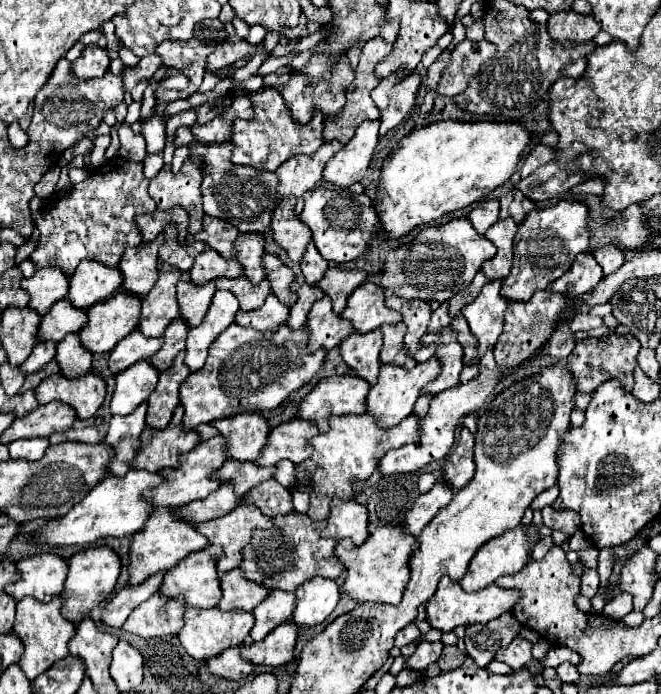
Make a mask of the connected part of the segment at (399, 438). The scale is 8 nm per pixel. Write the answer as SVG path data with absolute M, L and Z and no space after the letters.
M368 412L362 416L334 416L330 420L330 430L314 436L314 440L310 442L314 446L312 458L300 462L296 468L296 490L310 494L308 516L314 520L326 520L330 512L330 502L336 494L342 500L352 498L352 478L370 478L380 458L390 448L402 448L404 444L416 442L420 434L420 418L416 414L410 414L398 426L386 430L378 428L376 418Z

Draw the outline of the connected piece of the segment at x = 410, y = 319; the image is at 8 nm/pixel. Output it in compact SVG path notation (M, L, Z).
M386 294L386 306L398 310L404 316L404 324L408 326L408 332L404 336L404 344L410 350L410 354L422 362L422 360L430 360L436 354L436 344L428 344L426 348L420 344L420 338L426 334L428 330L428 322L432 316L432 308L426 300L404 300L400 296L394 294Z

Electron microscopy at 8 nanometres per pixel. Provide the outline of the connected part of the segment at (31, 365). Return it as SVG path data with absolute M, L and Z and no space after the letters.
M38 342L32 350L32 354L26 358L26 362L22 364L22 368L32 374L36 370L40 370L42 366L46 366L50 360L54 360L56 356L56 342Z

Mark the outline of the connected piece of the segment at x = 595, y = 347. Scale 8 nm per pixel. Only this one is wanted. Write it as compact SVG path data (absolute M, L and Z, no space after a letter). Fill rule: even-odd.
M610 334L606 338L604 336L600 336L600 338L590 338L588 336L580 342L576 342L572 354L568 356L568 370L574 378L576 390L584 392L584 394L592 394L600 384L604 384L606 380L612 380L612 378L618 378L618 380L626 382L626 386L630 390L632 384L634 384L632 370L636 368L638 350L640 350L638 340L632 334L626 334L626 336Z

